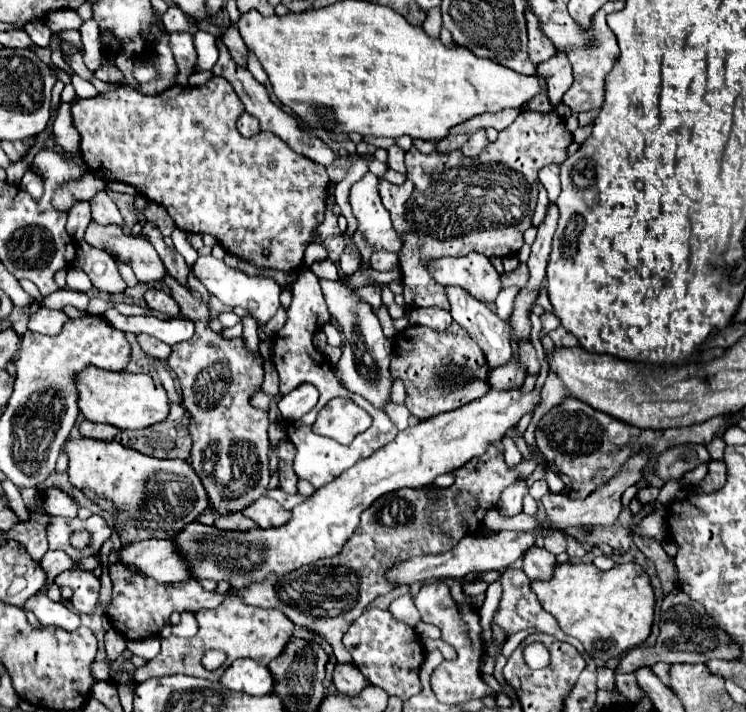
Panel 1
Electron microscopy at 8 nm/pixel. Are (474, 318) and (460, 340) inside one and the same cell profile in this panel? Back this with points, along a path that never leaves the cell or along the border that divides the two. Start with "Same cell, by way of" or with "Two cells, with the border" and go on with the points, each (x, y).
Two cells, with the border (453, 320), (466, 329), (472, 336), (472, 339), (480, 346), (480, 349), (482, 349), (486, 356), (489, 372)

